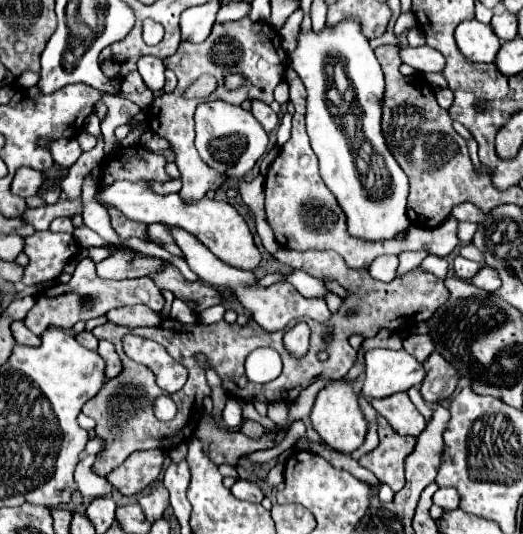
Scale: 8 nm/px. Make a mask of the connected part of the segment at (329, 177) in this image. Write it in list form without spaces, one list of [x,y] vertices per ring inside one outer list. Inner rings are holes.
[[[345,17],[337,25],[325,25],[315,33],[299,31],[297,49],[289,55],[289,67],[295,69],[307,89],[307,133],[311,147],[319,159],[319,169],[325,185],[337,197],[343,213],[347,213],[349,233],[367,241],[385,241],[401,235],[409,227],[405,215],[405,203],[409,193],[409,181],[383,137],[383,71],[363,35],[361,21],[357,17]],[[343,61],[347,79],[355,93],[355,109],[349,115],[335,113],[335,107],[327,99],[327,65]]]

